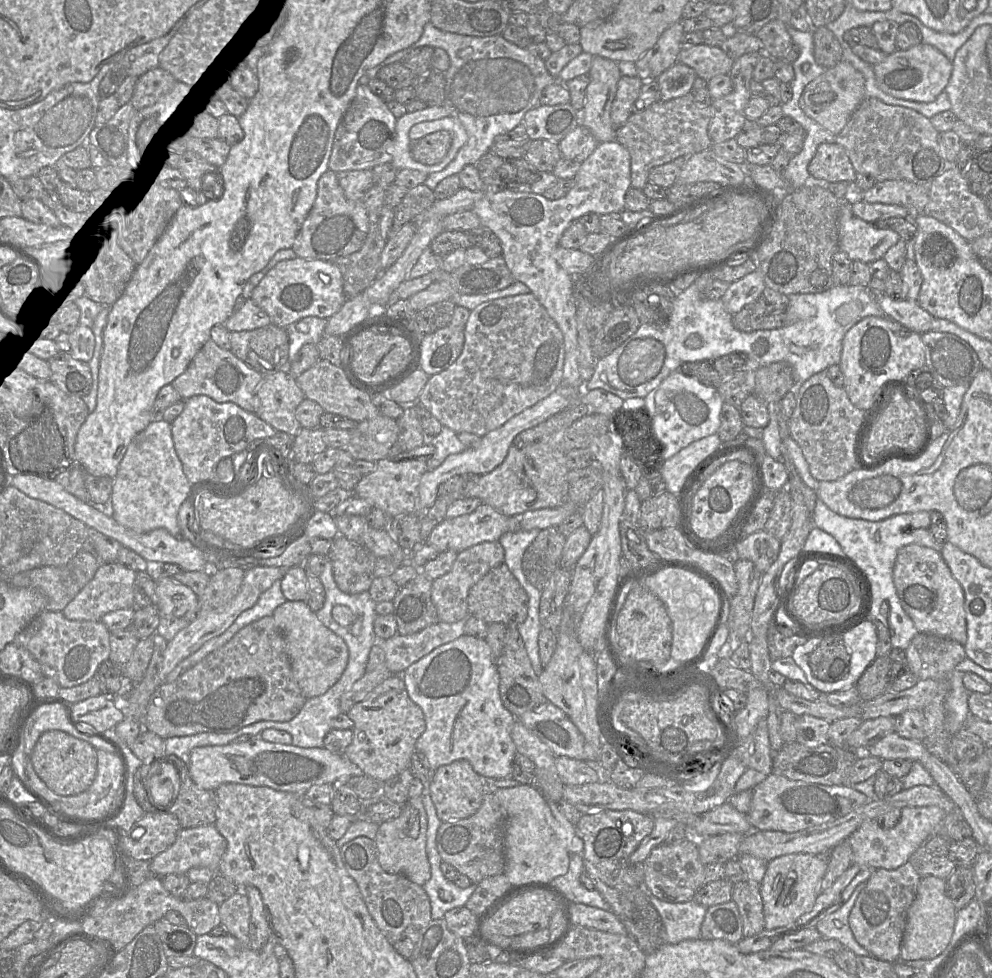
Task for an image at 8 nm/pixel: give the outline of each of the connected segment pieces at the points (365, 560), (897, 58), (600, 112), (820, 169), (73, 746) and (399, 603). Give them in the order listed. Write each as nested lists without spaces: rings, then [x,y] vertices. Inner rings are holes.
[[[338,535],[328,553],[337,587],[347,594],[368,591],[374,580],[376,557],[366,548]]]
[[[921,42],[888,54],[884,61],[873,65],[873,71],[876,83],[883,92],[899,99],[932,102],[948,84],[952,62],[934,46]]]
[[[593,55],[588,72],[589,84],[586,88],[581,124],[595,137],[598,143],[616,139],[610,111],[617,85],[622,76],[617,62]]]
[[[822,143],[808,165],[813,182],[853,182],[856,172],[844,147],[835,143]]]
[[[48,730],[40,735],[30,756],[40,779],[55,793],[62,796],[77,795],[93,783],[98,769],[97,749],[90,743],[60,730]]]
[[[420,573],[393,599],[394,616],[398,634],[414,634],[427,626],[439,622],[436,608],[431,600],[433,580]]]

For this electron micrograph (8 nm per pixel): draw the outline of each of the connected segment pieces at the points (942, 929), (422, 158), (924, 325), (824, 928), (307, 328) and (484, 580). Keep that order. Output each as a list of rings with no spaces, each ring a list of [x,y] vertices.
[[[935,876],[922,877],[906,918],[900,956],[902,961],[933,959],[948,946],[956,921],[956,908],[945,891],[946,880]]]
[[[441,130],[411,141],[411,155],[421,164],[434,165],[442,161],[452,144],[451,134]]]
[[[885,293],[874,298],[887,317],[902,324],[909,330],[919,334],[933,331],[932,321],[934,317],[921,308],[917,301],[893,299]]]
[[[866,883],[856,887],[850,898],[836,911],[820,920],[816,928],[825,939],[836,939],[845,948],[850,949],[856,956],[875,958],[874,955],[862,947],[855,939],[849,926],[849,914]]]
[[[307,316],[290,323],[285,327],[289,337],[289,362],[299,349],[307,343],[316,344],[324,334],[327,319],[317,316]]]
[[[504,562],[492,568],[470,588],[467,605],[469,615],[487,624],[502,623],[506,626],[518,626],[525,621],[528,614],[528,596]]]

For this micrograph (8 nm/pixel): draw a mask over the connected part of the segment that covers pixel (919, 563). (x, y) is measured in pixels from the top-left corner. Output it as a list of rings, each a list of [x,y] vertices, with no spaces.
[[[918,544],[902,547],[894,563],[893,582],[900,604],[918,632],[951,639],[964,646],[967,640],[965,595],[940,552]]]

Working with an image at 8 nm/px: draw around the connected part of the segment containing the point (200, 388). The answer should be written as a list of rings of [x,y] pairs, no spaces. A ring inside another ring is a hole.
[[[209,339],[194,356],[187,369],[171,385],[187,400],[195,395],[206,395],[219,403],[233,402],[249,412],[256,412],[258,400],[256,391],[263,375],[251,369],[231,350],[219,347]]]

